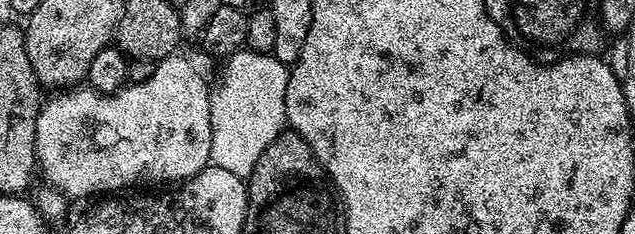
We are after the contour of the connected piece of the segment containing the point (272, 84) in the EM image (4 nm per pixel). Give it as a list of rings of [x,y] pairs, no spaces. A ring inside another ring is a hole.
[[[248,48],[236,50],[224,59],[221,79],[212,87],[209,95],[211,104],[211,156],[210,163],[227,172],[235,172],[235,176],[248,179],[255,168],[259,156],[267,152],[267,148],[286,129],[285,97],[289,83],[290,67],[279,61],[271,52],[255,52]]]

